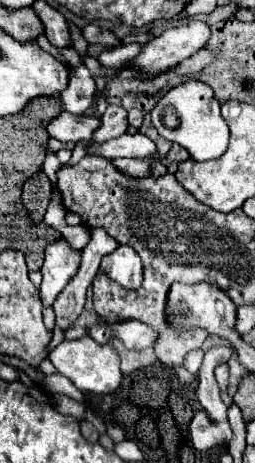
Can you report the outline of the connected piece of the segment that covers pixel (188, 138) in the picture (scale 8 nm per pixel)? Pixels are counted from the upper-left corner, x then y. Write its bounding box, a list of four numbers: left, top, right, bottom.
[150,81,230,161]

